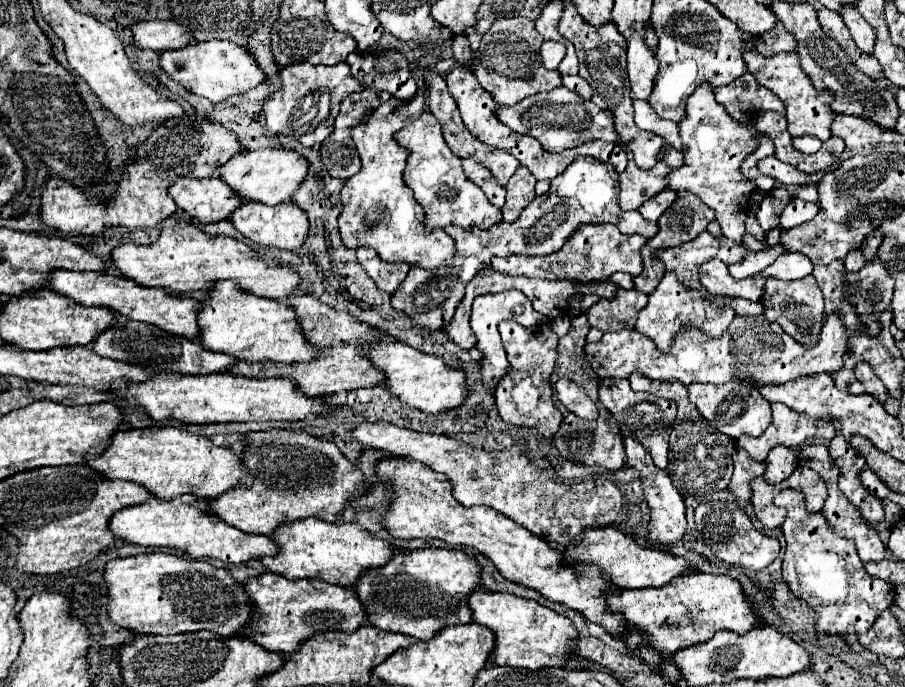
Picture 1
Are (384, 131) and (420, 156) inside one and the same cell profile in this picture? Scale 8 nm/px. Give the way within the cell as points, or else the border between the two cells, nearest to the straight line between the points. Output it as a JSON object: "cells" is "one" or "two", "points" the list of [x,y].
{"cells":"two","points":[[424,111],[418,119],[405,121],[405,126],[396,134],[396,140],[406,150],[410,151],[406,169],[404,170],[404,180],[414,195]]}

